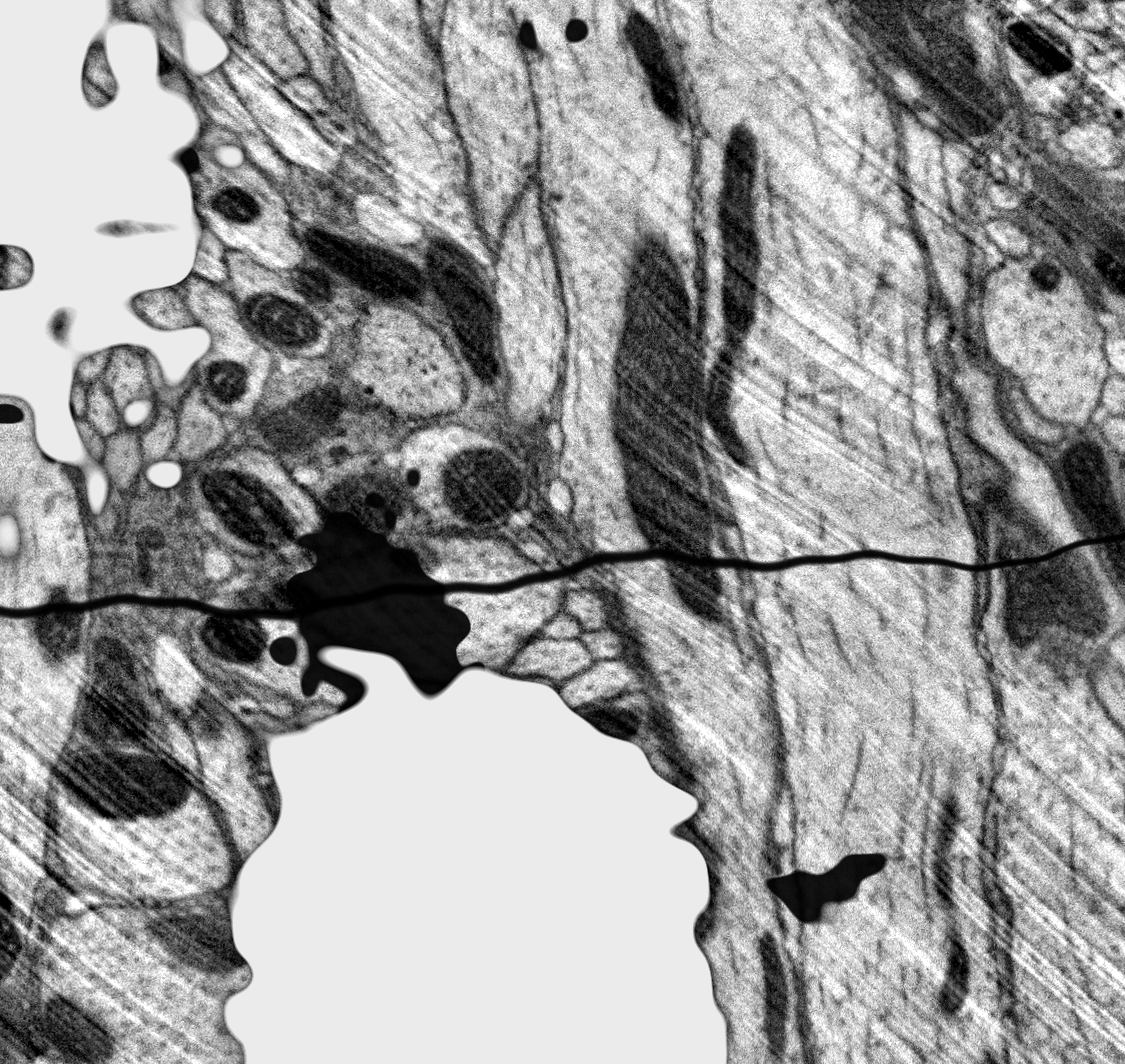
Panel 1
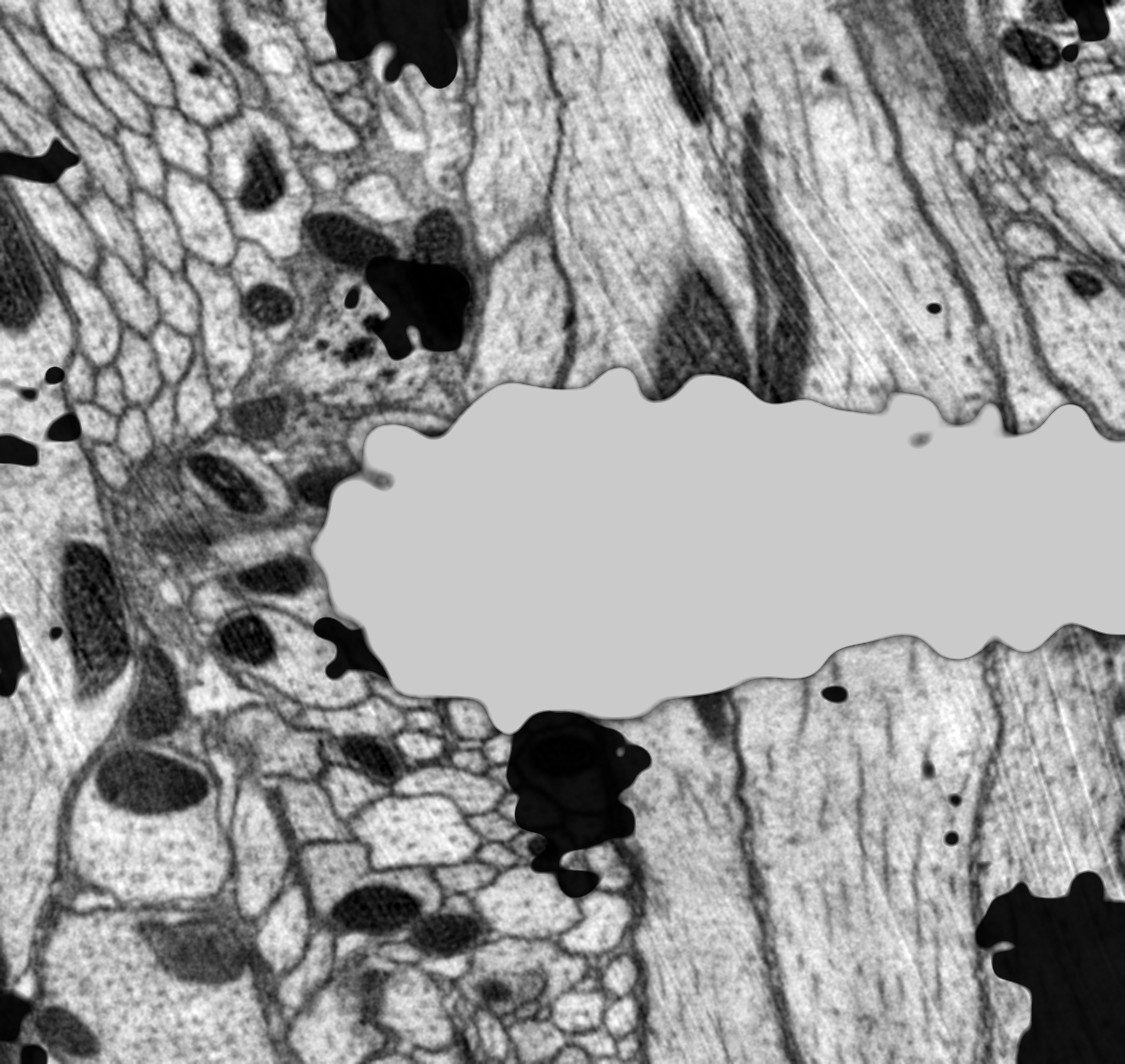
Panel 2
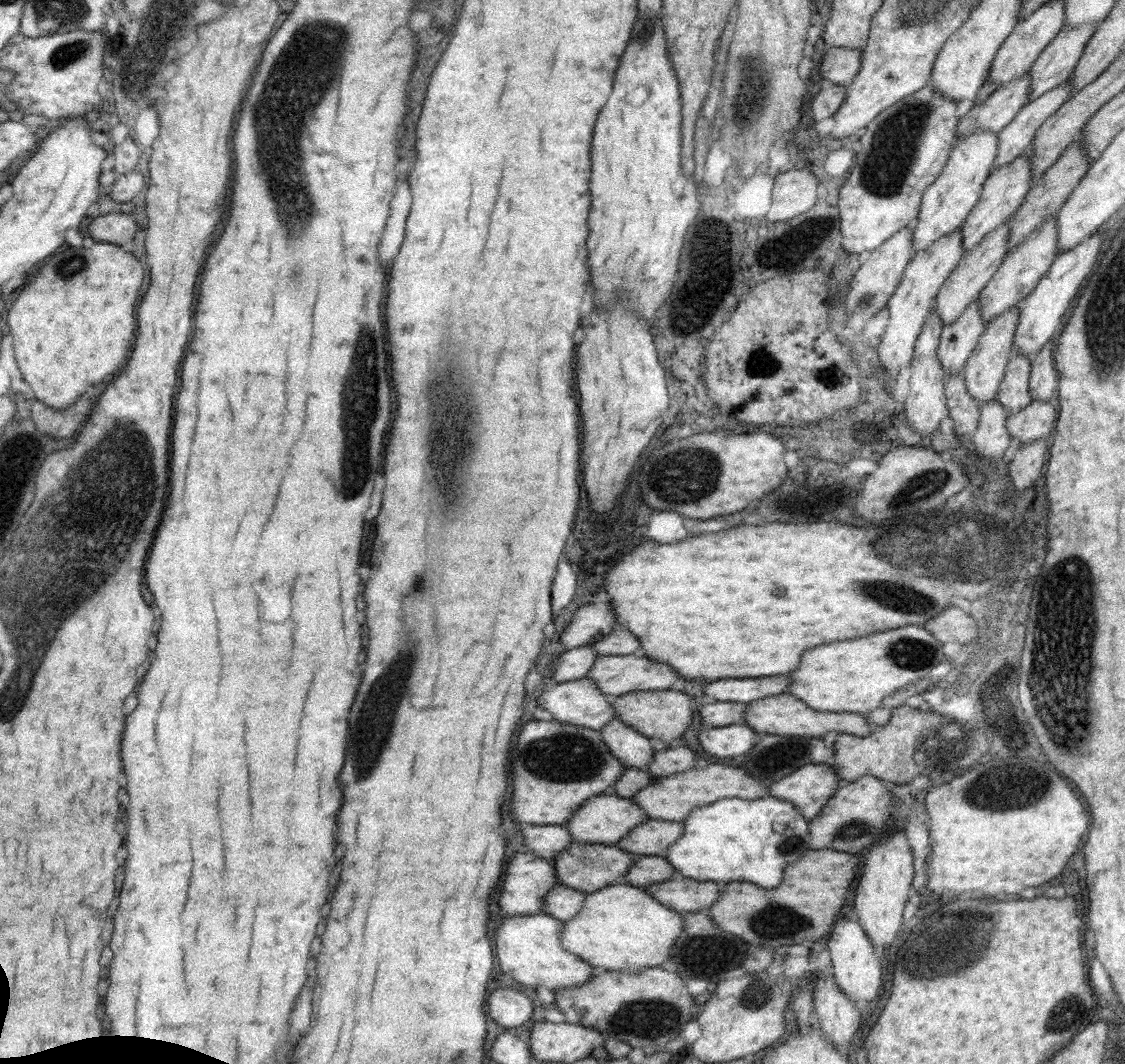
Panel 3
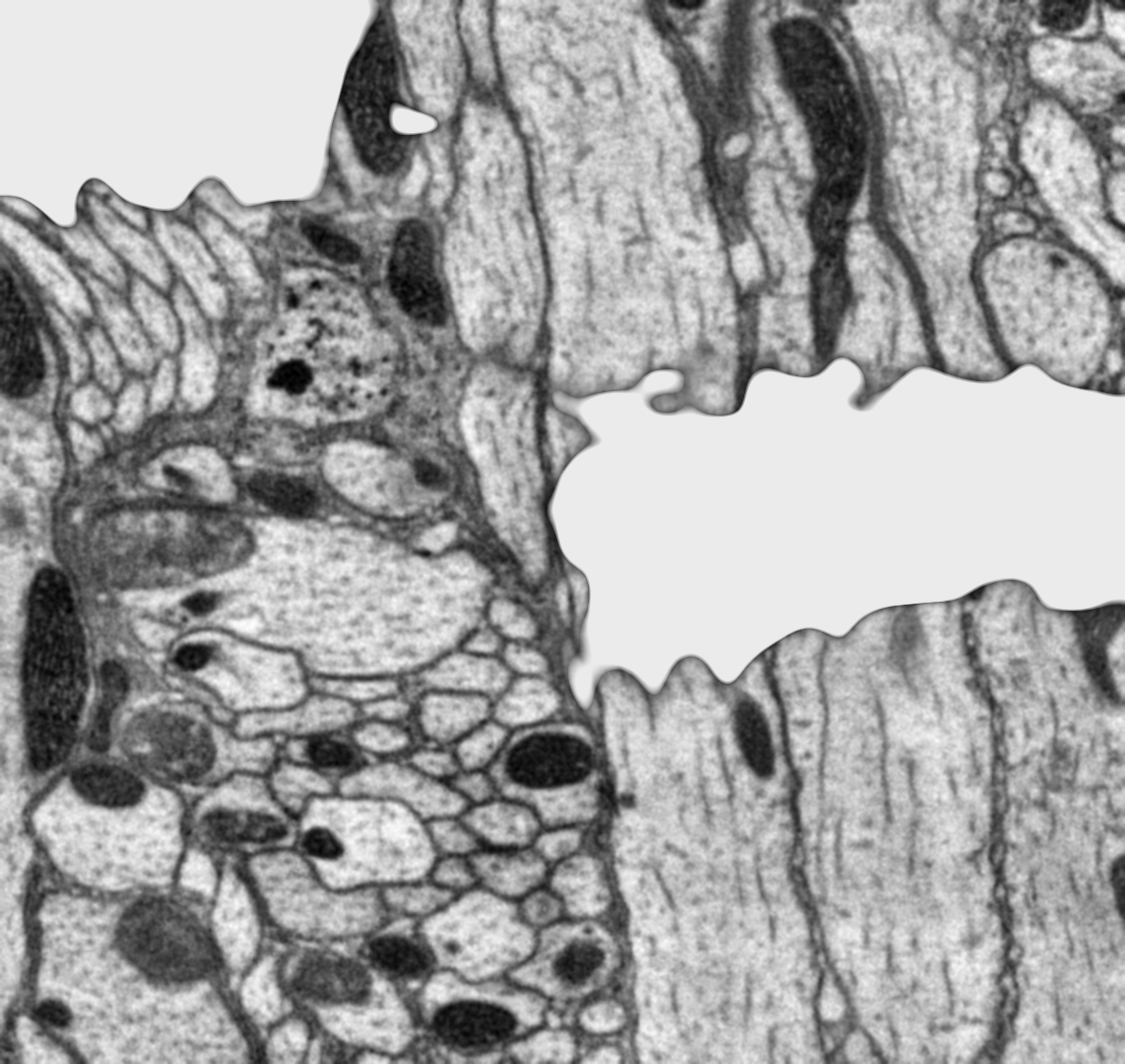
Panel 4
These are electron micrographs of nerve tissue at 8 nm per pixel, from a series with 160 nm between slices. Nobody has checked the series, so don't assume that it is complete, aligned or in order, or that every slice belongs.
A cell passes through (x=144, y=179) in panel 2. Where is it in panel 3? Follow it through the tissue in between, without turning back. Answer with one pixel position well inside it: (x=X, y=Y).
(x=1016, y=139)

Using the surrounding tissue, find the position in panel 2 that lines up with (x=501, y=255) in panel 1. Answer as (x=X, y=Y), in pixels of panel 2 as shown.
(x=508, y=232)

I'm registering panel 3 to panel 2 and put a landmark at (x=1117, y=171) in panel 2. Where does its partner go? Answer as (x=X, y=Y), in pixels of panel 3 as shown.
(x=7, y=169)

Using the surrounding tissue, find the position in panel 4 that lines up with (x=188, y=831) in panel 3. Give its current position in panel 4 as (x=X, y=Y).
(x=936, y=831)

